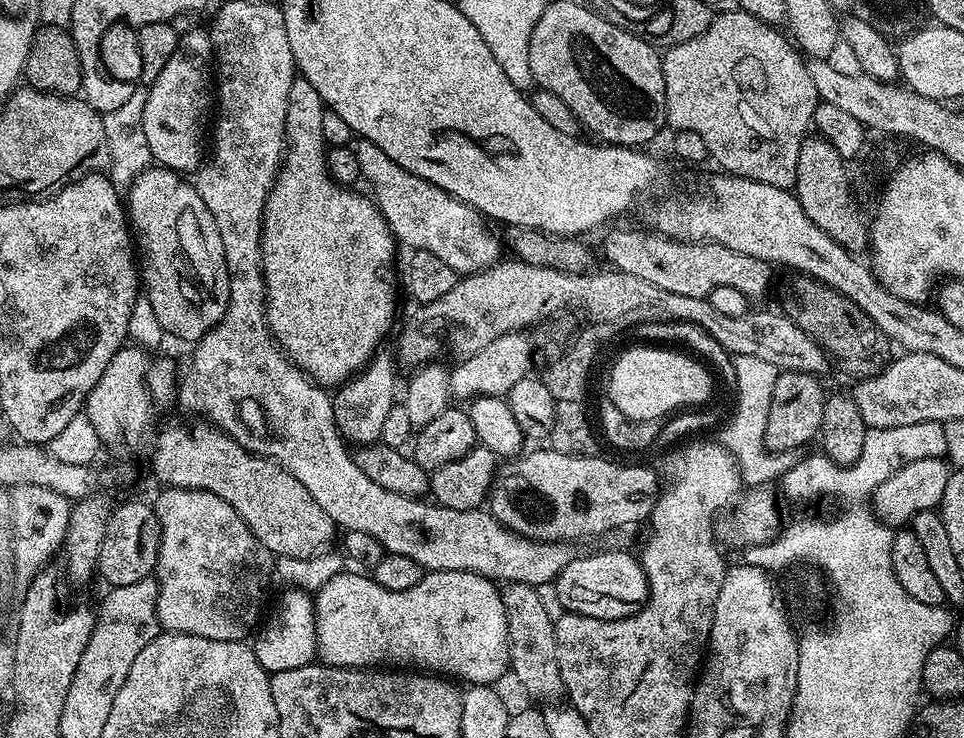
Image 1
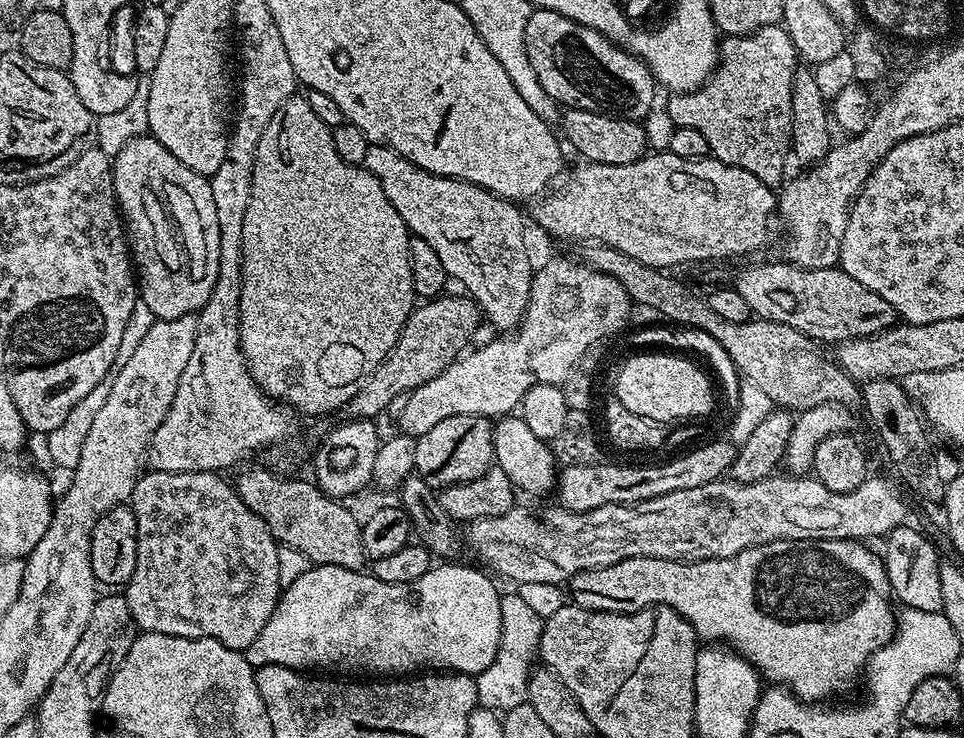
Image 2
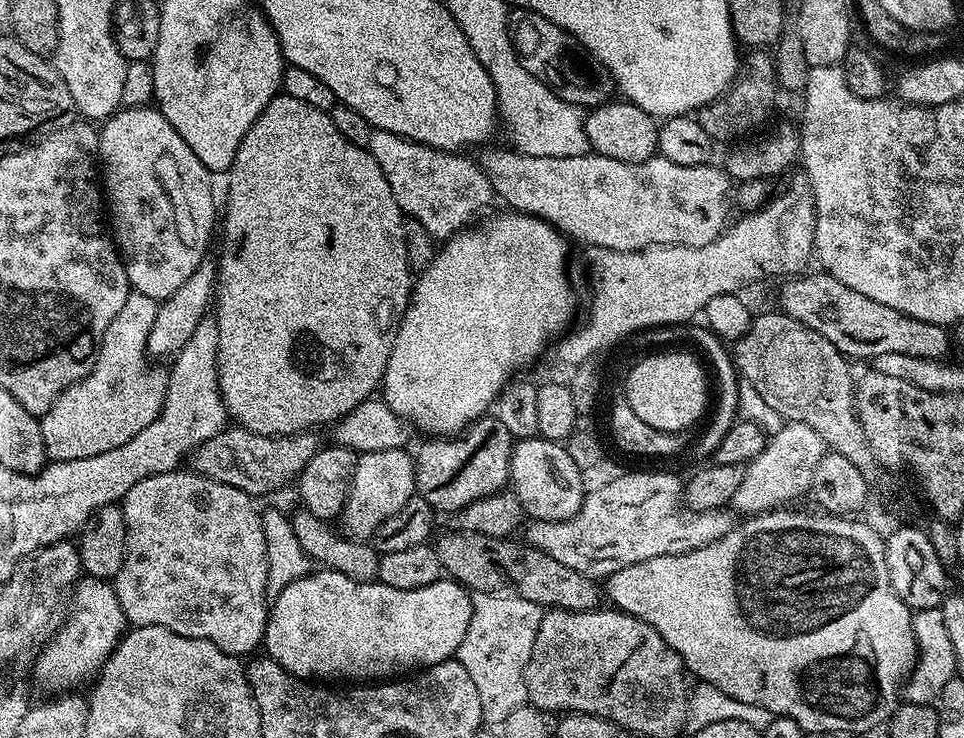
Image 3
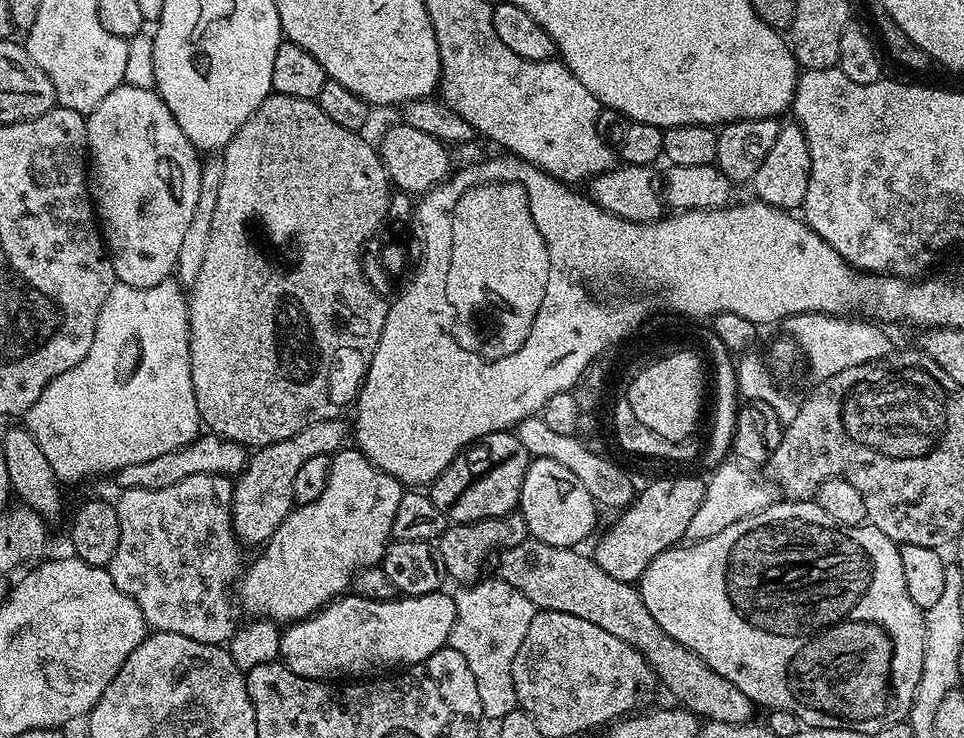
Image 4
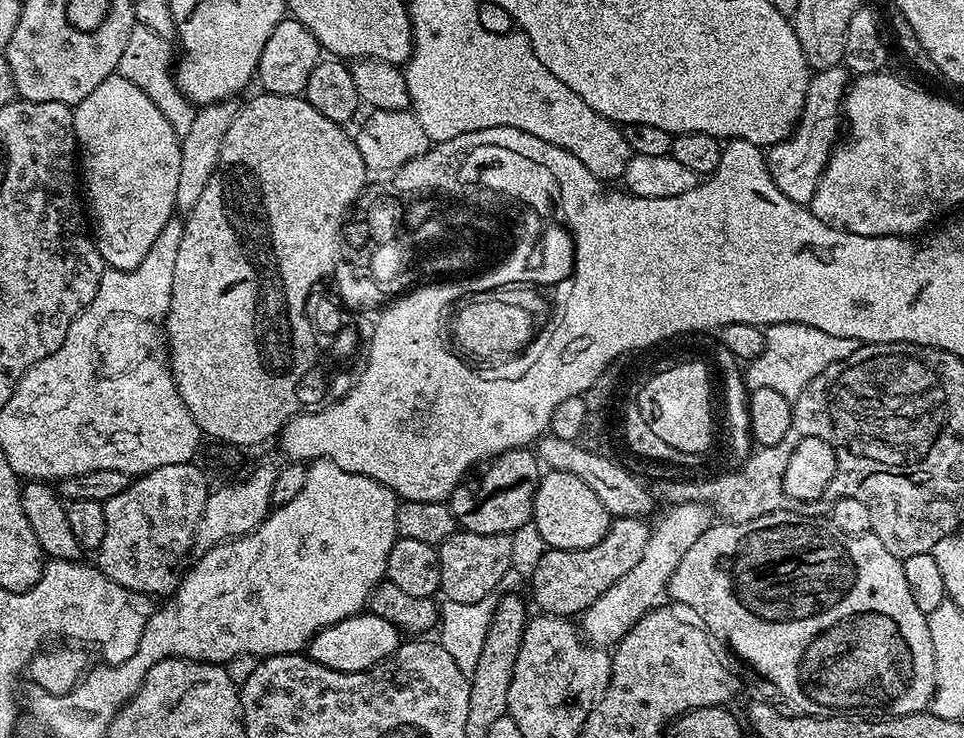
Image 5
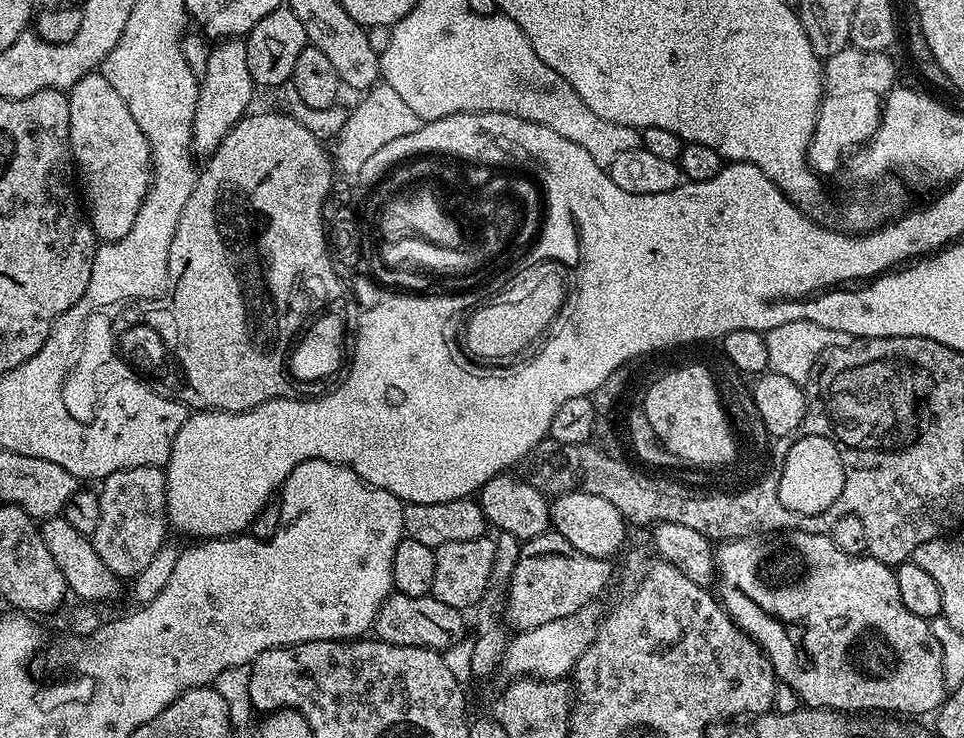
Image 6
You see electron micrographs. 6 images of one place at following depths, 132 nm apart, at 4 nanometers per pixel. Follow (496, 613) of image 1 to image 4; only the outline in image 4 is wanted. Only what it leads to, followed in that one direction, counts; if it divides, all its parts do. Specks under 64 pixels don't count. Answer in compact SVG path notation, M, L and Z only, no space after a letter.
M444 590L425 596L400 596L391 600L371 600L355 594L345 594L314 615L307 616L305 620L287 625L280 633L279 659L302 678L325 682L352 682L357 678L384 674L389 670L411 666L430 658L430 654L449 643L454 622L455 602Z

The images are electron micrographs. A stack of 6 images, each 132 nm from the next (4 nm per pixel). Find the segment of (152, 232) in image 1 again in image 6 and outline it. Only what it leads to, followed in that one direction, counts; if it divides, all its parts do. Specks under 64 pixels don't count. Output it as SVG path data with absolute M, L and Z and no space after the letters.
M99 71L87 72L78 78L73 88L67 89L66 95L70 102L70 146L74 172L78 177L88 222L96 231L97 241L117 240L130 230L152 183L152 150L146 134L142 134L138 122L134 122L134 114L130 114L126 102L122 102L122 94L118 94L118 90L114 90Z

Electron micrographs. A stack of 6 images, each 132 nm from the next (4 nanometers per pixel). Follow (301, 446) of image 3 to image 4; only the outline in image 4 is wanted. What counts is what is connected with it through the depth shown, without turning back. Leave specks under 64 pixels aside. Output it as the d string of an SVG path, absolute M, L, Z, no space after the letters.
M202 434L194 442L178 450L169 450L159 458L150 458L147 462L130 462L130 466L122 466L115 472L114 480L120 490L163 490L166 486L174 486L174 482L182 482L182 478L190 478L190 474L235 478L248 465L249 455L249 449L243 444L215 434Z

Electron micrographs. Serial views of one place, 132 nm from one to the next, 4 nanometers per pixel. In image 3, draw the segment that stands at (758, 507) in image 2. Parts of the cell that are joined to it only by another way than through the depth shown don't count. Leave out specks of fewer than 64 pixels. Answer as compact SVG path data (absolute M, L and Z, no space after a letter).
M628 472L625 476L616 476L613 480L605 482L601 488L596 488L585 495L582 506L578 510L578 514L574 514L565 520L532 520L529 523L529 528L523 529L523 539L529 545L538 550L542 550L546 554L550 554L558 562L562 562L562 566L570 566L570 570L578 570L578 574L586 574L593 578L607 578L613 576L618 570L622 570L626 566L634 566L634 562L646 562L650 558L658 558L659 556L673 556L682 552L689 552L695 548L706 546L710 542L714 542L718 538L722 538L734 526L734 519L732 520L733 513L728 510L706 510L705 512L698 512L695 510L683 510L679 512L676 507L682 504L682 480L679 480L672 472Z

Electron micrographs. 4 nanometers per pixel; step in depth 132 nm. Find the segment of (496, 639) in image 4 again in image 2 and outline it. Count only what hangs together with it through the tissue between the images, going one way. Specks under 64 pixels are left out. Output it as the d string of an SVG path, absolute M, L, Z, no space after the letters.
M516 592L505 593L500 599L502 606L503 632L498 654L494 662L485 671L480 672L476 681L477 703L486 709L493 709L501 714L509 712L515 706L527 703L529 678L532 673L533 660L537 653L543 619L533 612Z

